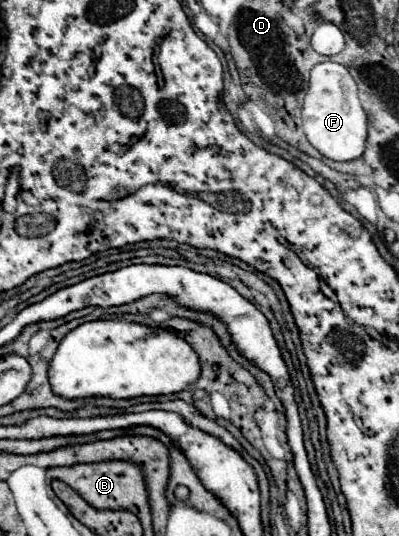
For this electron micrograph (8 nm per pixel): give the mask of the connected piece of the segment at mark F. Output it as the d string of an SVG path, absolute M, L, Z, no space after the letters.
M325 61L311 69L309 91L303 103L303 129L309 143L331 161L351 161L363 153L367 115L359 103L357 85L343 65Z

